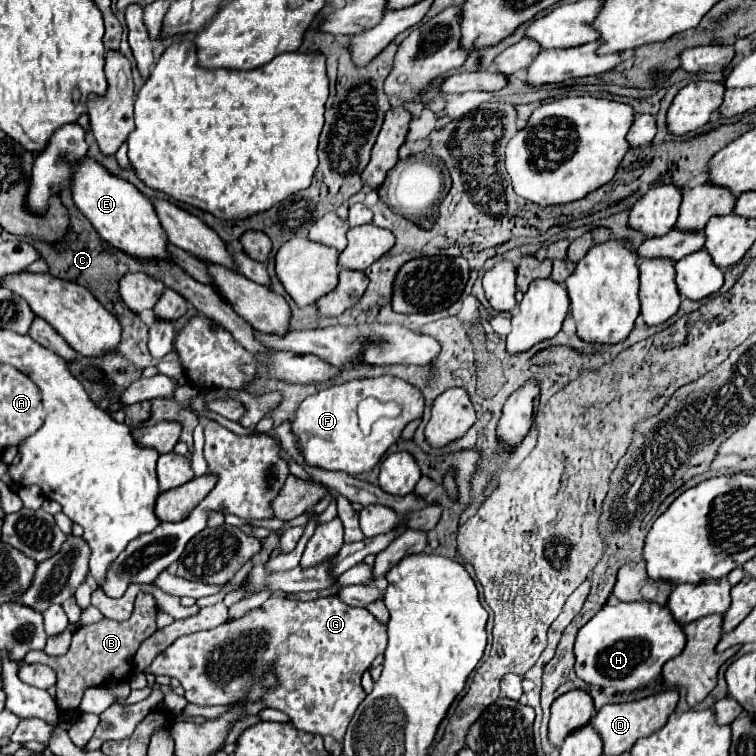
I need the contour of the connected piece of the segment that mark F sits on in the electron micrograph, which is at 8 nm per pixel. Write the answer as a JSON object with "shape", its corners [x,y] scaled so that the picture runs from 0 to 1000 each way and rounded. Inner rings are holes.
{"shape":[[[500,497],[500,500],[471,500],[455,508],[442,508],[431,516],[423,516],[415,524],[407,524],[392,542],[392,553],[386,556],[386,569],[394,577],[402,608],[410,616],[423,616],[429,622],[450,622],[458,627],[476,627],[492,622],[503,606],[511,601],[511,595],[520,589],[534,563],[542,558],[542,550],[526,550],[526,553],[505,553],[493,562],[487,577],[479,574],[474,563],[474,534],[495,524],[500,529],[521,529],[524,534],[534,537],[537,524],[542,521],[542,508],[524,497]]]}

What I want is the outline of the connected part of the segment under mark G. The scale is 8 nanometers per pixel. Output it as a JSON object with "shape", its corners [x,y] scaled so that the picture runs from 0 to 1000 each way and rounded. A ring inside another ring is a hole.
{"shape":[[[373,780],[360,783],[344,804],[315,820],[235,844],[204,870],[198,889],[235,897],[249,929],[283,934],[325,926],[333,907],[349,897],[347,892],[362,886],[368,902],[352,913],[344,929],[376,942],[394,966],[439,974],[455,984],[458,963],[474,931],[484,923],[476,897],[495,870],[511,860],[511,825],[484,804],[466,804],[444,788],[410,796],[384,794],[381,788]]]}

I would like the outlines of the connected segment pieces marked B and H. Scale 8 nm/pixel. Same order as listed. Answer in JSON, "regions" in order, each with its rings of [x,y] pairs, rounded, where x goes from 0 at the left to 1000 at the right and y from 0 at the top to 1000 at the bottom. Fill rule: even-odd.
{"regions":[[[[183,786],[177,810],[169,820],[153,823],[138,817],[130,825],[106,828],[95,841],[95,854],[85,868],[63,868],[58,860],[37,862],[32,868],[32,878],[61,878],[77,892],[77,921],[74,934],[79,942],[101,942],[114,910],[135,907],[138,902],[167,902],[175,894],[177,865],[188,847],[206,836],[206,794],[201,786]]],[[[807,794],[794,804],[794,810],[783,820],[778,820],[765,833],[759,849],[759,868],[762,868],[759,886],[765,897],[794,913],[810,910],[812,915],[839,915],[857,907],[873,892],[876,881],[884,873],[902,865],[905,854],[907,854],[907,839],[902,836],[902,828],[897,828],[892,817],[886,817],[886,807],[881,807],[881,802],[870,802],[865,796]]]]}

